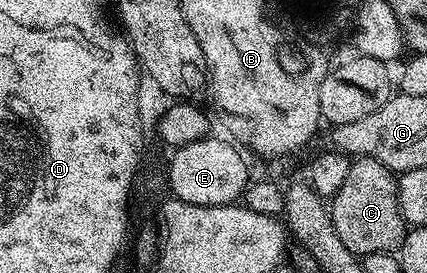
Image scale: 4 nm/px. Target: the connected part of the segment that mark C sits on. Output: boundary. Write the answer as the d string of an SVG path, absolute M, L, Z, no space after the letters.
M359 156L352 161L349 176L345 176L345 184L341 184L334 198L330 199L329 209L341 244L356 256L398 251L409 229L397 204L396 175L388 166L372 158Z

